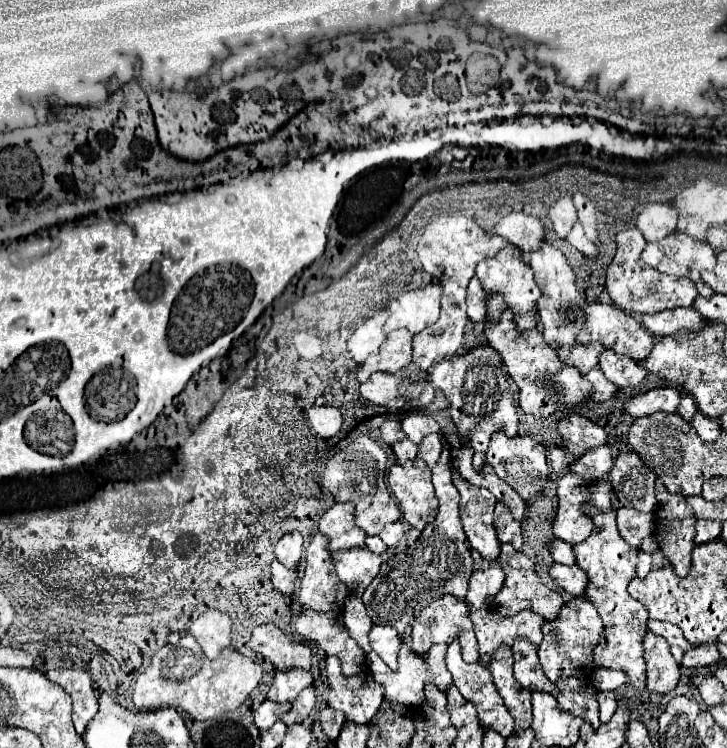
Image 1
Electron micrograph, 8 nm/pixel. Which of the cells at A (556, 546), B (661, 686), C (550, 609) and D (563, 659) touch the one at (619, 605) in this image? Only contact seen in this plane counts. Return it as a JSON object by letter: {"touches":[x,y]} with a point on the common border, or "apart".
{"A":{"touches":[574,554]},"B":{"touches":[644,660]},"C":"apart","D":{"touches":[603,626]}}

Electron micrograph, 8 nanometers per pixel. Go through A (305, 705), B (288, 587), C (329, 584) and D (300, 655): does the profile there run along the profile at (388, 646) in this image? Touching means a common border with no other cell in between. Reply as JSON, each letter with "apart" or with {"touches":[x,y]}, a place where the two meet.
{"A":"apart","B":"apart","C":"apart","D":"apart"}

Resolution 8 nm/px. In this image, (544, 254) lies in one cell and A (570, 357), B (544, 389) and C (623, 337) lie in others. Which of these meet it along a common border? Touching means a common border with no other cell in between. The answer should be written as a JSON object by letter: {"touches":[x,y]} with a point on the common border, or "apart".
{"A":{"touches":[564,344]},"B":{"touches":[546,340]},"C":{"touches":[583,323]}}

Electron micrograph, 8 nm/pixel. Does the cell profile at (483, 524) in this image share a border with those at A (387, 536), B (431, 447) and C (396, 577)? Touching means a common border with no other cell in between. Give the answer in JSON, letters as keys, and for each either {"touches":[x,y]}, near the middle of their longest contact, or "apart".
{"A":"apart","B":"apart","C":{"touches":[458,505]}}

